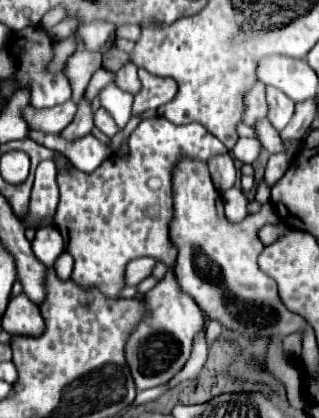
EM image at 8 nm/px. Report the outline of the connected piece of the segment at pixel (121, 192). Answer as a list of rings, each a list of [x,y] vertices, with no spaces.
[[[152,117],[132,131],[124,157],[108,157],[94,173],[82,173],[72,165],[62,169],[60,205],[52,223],[74,258],[71,279],[80,287],[96,287],[106,297],[118,299],[122,271],[129,261],[152,257],[172,267],[176,249],[168,237],[172,217],[170,173],[180,155],[208,161],[214,153],[226,153],[226,147],[202,125],[174,125],[168,119]]]

